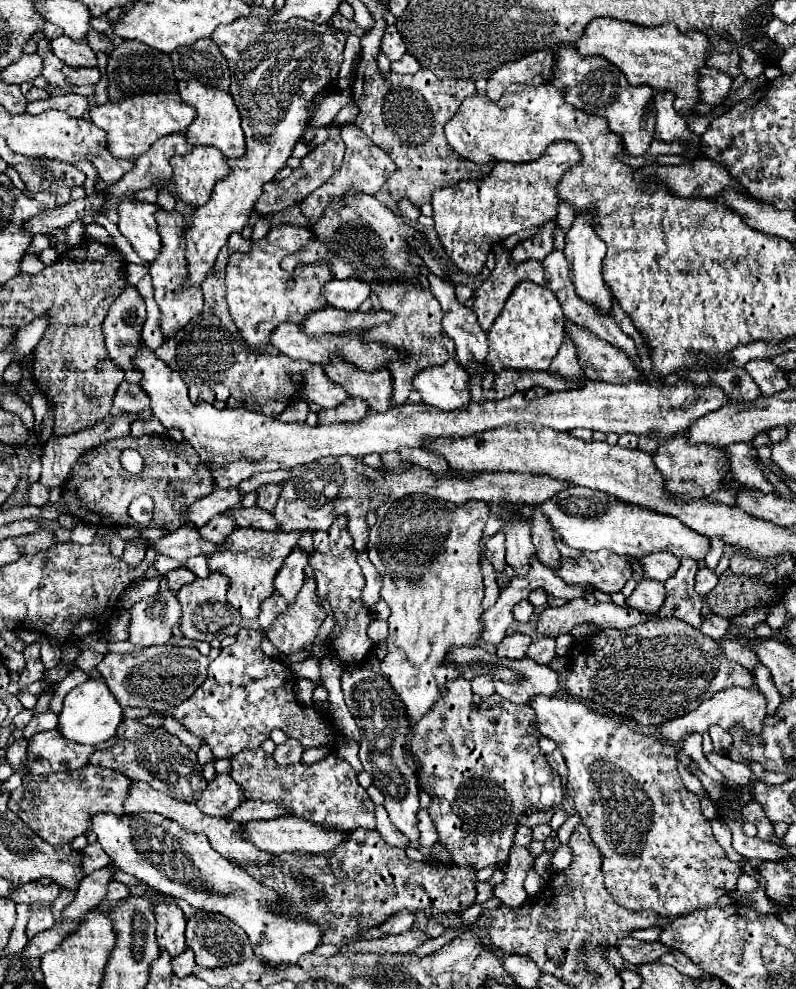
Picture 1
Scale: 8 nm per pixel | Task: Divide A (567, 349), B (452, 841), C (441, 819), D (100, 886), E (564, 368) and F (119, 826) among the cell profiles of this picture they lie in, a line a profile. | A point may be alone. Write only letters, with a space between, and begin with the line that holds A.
A E
B C
D
F

